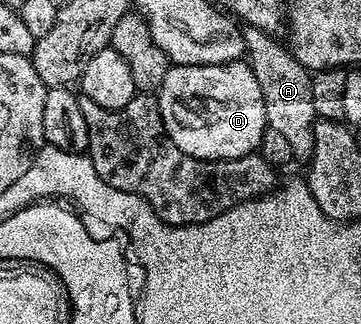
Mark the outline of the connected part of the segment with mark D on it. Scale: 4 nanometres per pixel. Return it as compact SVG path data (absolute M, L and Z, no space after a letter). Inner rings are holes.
M238 60L236 62L226 62L224 66L178 66L176 64L168 67L170 70L164 71L163 77L160 79L161 94L159 93L159 101L161 103L161 119L165 125L165 133L168 138L174 142L179 149L187 152L196 158L208 158L216 160L219 158L238 158L244 154L254 153L261 145L261 138L267 129L265 121L265 109L263 108L263 92L259 88L259 80L255 80L255 72L248 64L248 61Z

